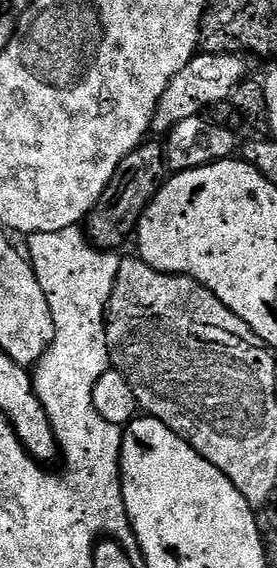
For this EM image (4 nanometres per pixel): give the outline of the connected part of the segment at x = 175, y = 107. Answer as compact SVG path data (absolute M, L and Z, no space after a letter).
M204 52L193 56L192 61L166 86L166 94L158 100L158 106L154 110L151 131L157 132L157 137L167 137L169 132L178 126L178 122L186 122L186 118L194 118L201 115L209 106L223 100L231 100L236 88L249 79L248 64L243 55L229 54L227 52Z

